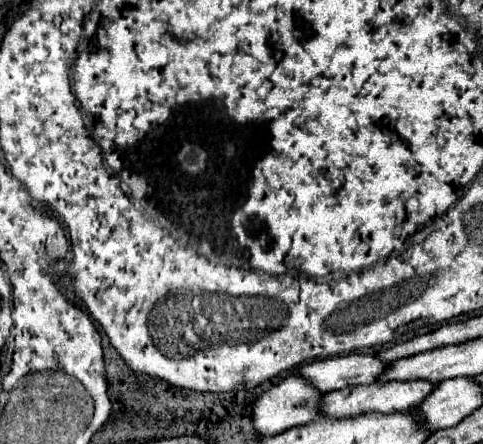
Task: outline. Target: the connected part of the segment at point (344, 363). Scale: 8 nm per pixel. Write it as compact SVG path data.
M348 354L348 356L334 356L326 360L316 360L310 364L304 364L298 372L298 376L306 378L314 388L322 394L340 390L346 386L358 386L358 384L372 384L374 376L382 372L382 368L388 368L388 364L382 364L380 360L374 360L372 354Z

